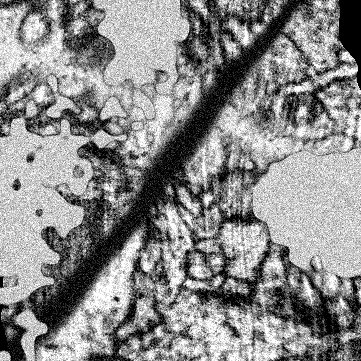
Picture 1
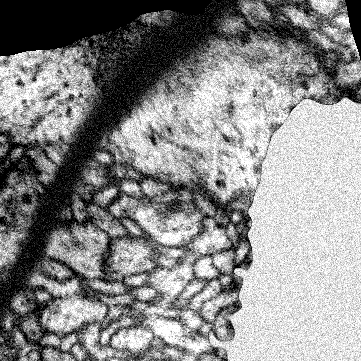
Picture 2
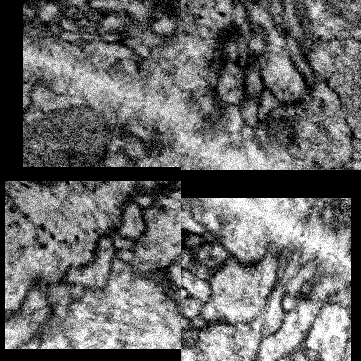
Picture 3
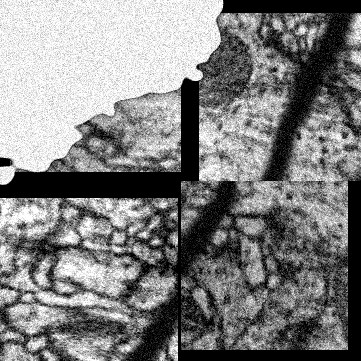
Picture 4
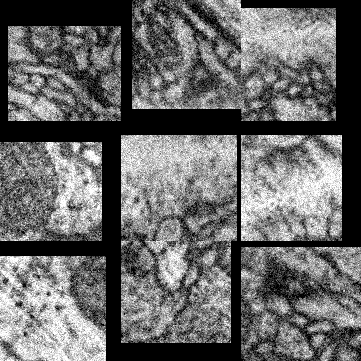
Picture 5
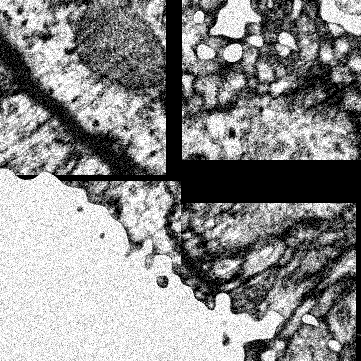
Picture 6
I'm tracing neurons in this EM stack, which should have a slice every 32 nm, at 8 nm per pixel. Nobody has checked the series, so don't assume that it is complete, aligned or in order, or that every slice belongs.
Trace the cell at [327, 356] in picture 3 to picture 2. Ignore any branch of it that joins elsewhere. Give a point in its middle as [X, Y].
[136, 341]

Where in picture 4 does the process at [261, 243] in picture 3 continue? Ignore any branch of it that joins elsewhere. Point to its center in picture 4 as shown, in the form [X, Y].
[161, 286]

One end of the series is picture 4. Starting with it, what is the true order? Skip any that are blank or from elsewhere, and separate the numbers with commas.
4, 2, 1, 5, 6, 3

